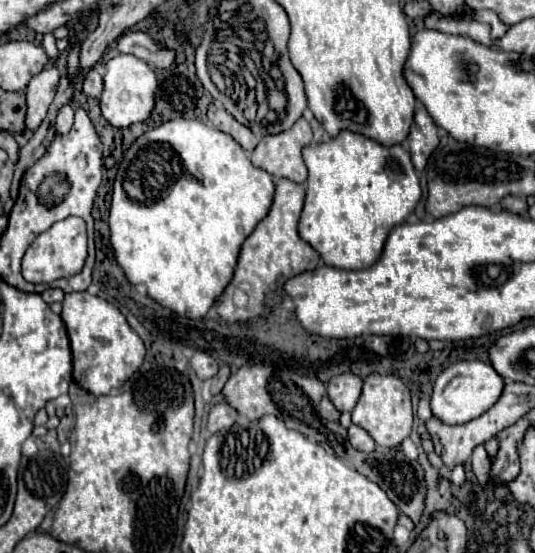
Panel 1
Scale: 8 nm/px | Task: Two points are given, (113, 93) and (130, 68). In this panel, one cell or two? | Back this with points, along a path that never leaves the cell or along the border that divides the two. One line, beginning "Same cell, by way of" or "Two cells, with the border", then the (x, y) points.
Same cell, by way of (124, 81)

